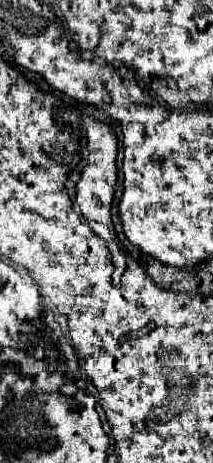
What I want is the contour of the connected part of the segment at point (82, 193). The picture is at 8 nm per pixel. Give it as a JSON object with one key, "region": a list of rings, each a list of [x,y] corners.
{"region":[[[99,119],[84,120],[85,135],[89,137],[89,161],[87,167],[81,173],[81,179],[77,183],[77,204],[81,209],[81,214],[89,221],[106,224],[113,231],[111,214],[108,214],[107,205],[113,203],[115,195],[115,185],[117,185],[117,137],[105,121]]]}

